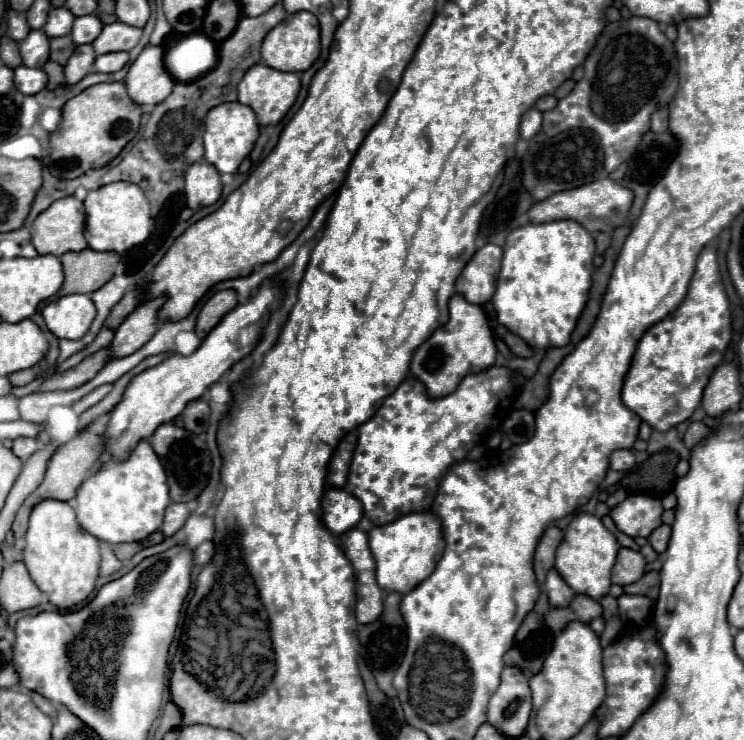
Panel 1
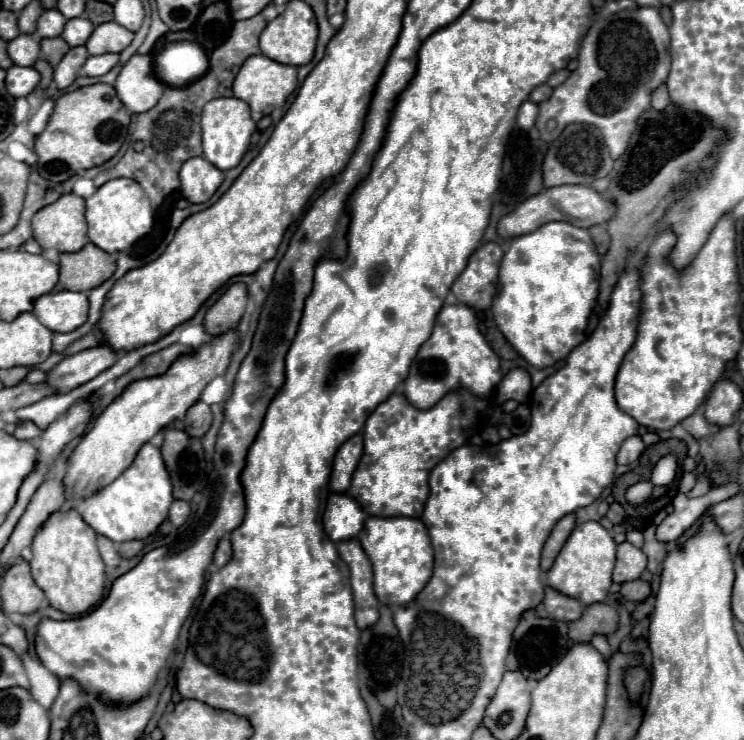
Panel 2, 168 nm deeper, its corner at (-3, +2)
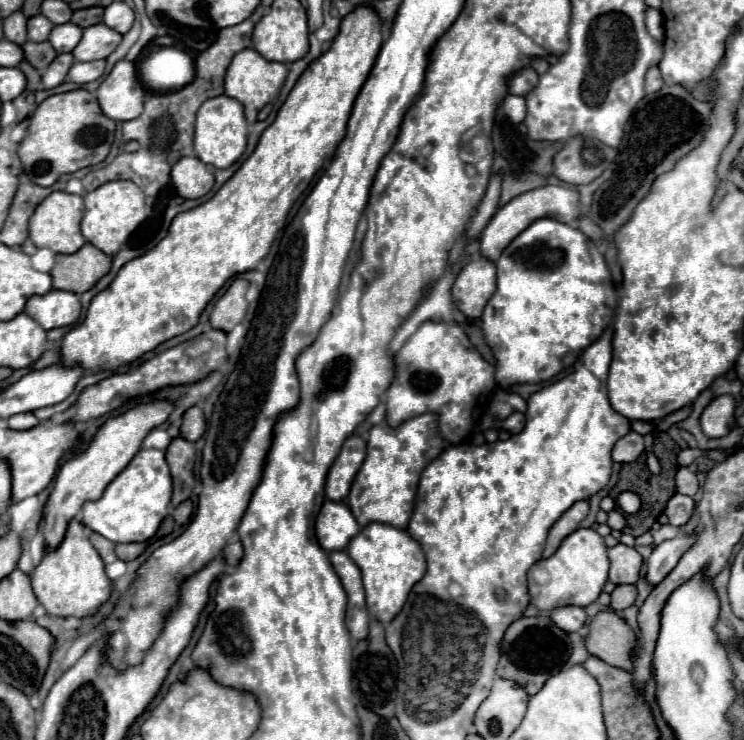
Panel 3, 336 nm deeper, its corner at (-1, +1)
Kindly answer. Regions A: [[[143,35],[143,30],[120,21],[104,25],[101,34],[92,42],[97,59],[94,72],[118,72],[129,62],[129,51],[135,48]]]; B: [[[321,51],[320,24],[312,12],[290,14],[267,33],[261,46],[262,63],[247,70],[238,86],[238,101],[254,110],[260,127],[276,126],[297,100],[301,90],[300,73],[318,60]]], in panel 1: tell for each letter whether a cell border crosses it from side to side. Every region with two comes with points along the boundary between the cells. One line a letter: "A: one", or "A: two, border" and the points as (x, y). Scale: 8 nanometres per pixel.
A: two, border (128, 51), (108, 51), (98, 55)
B: two, border (262, 63), (266, 63), (270, 67), (281, 71), (299, 73)

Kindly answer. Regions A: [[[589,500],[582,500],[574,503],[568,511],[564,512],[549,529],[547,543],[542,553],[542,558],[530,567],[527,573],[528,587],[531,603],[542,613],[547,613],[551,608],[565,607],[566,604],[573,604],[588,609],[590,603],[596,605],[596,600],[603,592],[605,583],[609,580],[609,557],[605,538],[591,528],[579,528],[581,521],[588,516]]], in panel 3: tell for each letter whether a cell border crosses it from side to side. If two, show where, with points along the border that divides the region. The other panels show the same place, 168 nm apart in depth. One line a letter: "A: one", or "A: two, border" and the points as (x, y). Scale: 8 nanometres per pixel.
A: two, border (578, 528), (551, 555), (542, 558)

